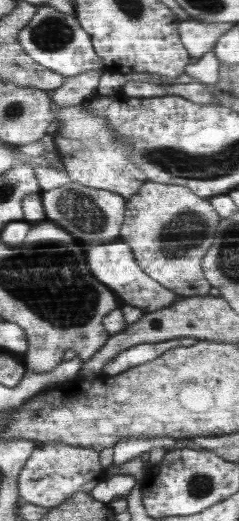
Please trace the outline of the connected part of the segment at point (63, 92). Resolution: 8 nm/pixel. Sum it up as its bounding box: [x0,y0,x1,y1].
[50,71,100,107]

